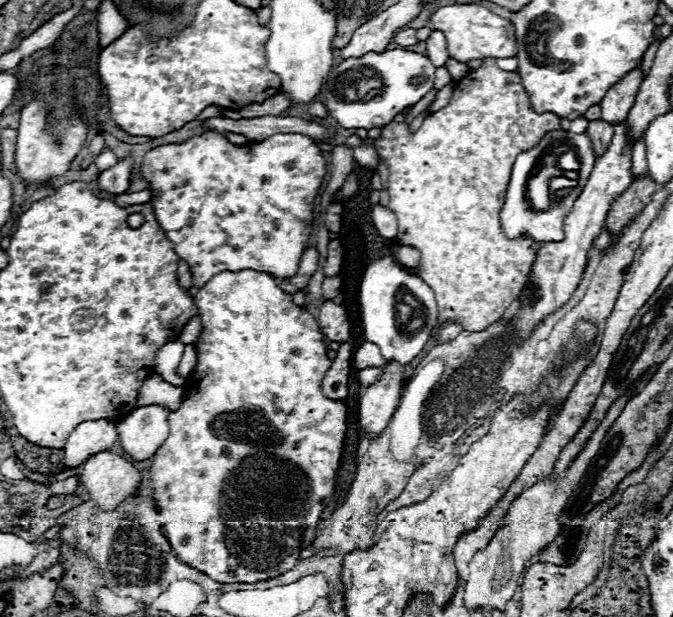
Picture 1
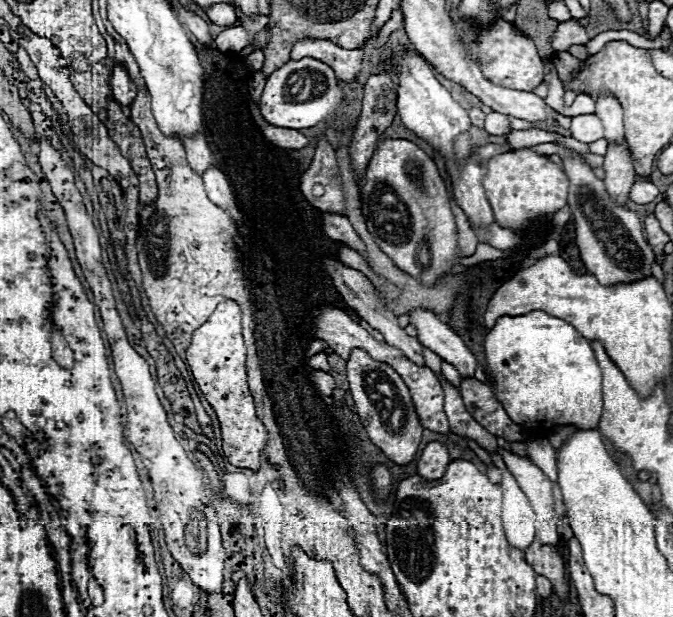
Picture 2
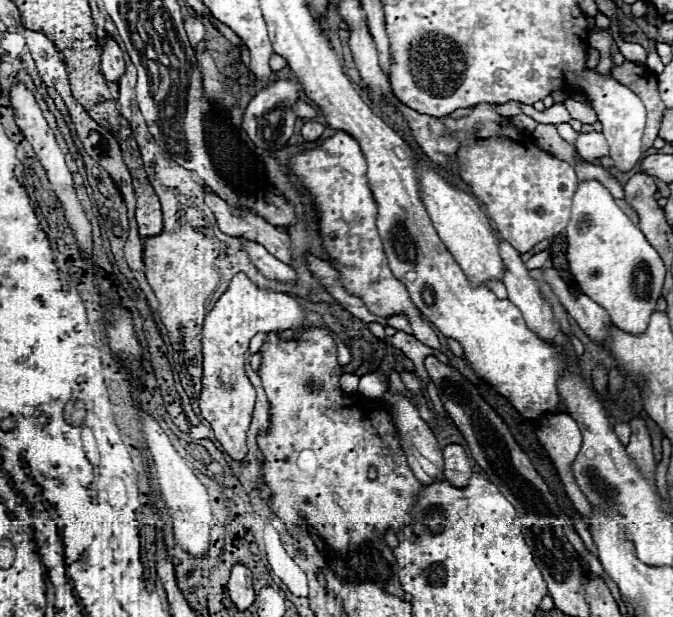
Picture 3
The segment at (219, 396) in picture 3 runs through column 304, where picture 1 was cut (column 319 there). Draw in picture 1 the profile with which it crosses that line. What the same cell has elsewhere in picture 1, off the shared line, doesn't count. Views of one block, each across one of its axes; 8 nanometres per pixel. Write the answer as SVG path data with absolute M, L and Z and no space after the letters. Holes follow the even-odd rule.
M326 300L320 308L318 326L322 334L336 342L348 342L350 340L350 320L344 310L344 306L334 304L332 300Z

